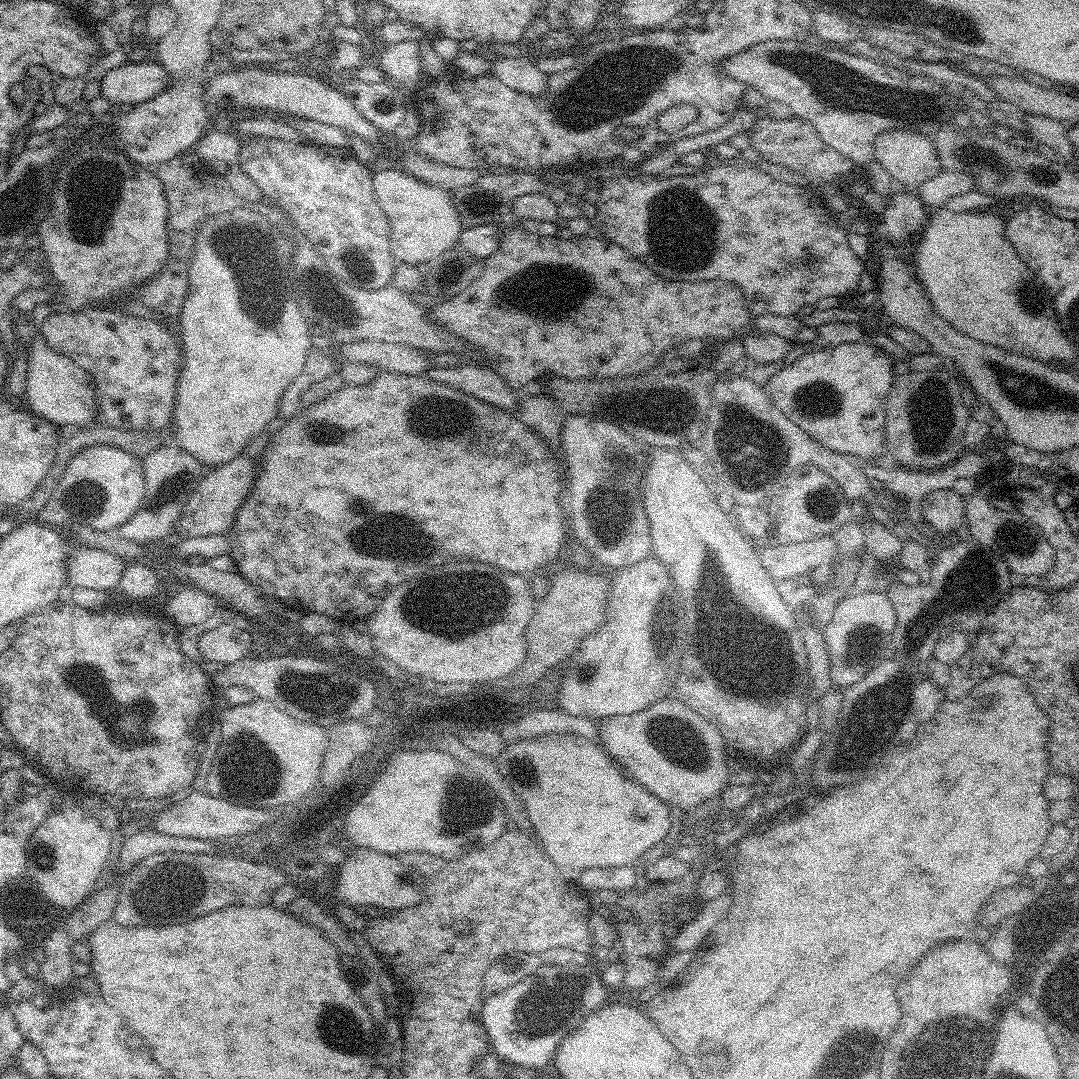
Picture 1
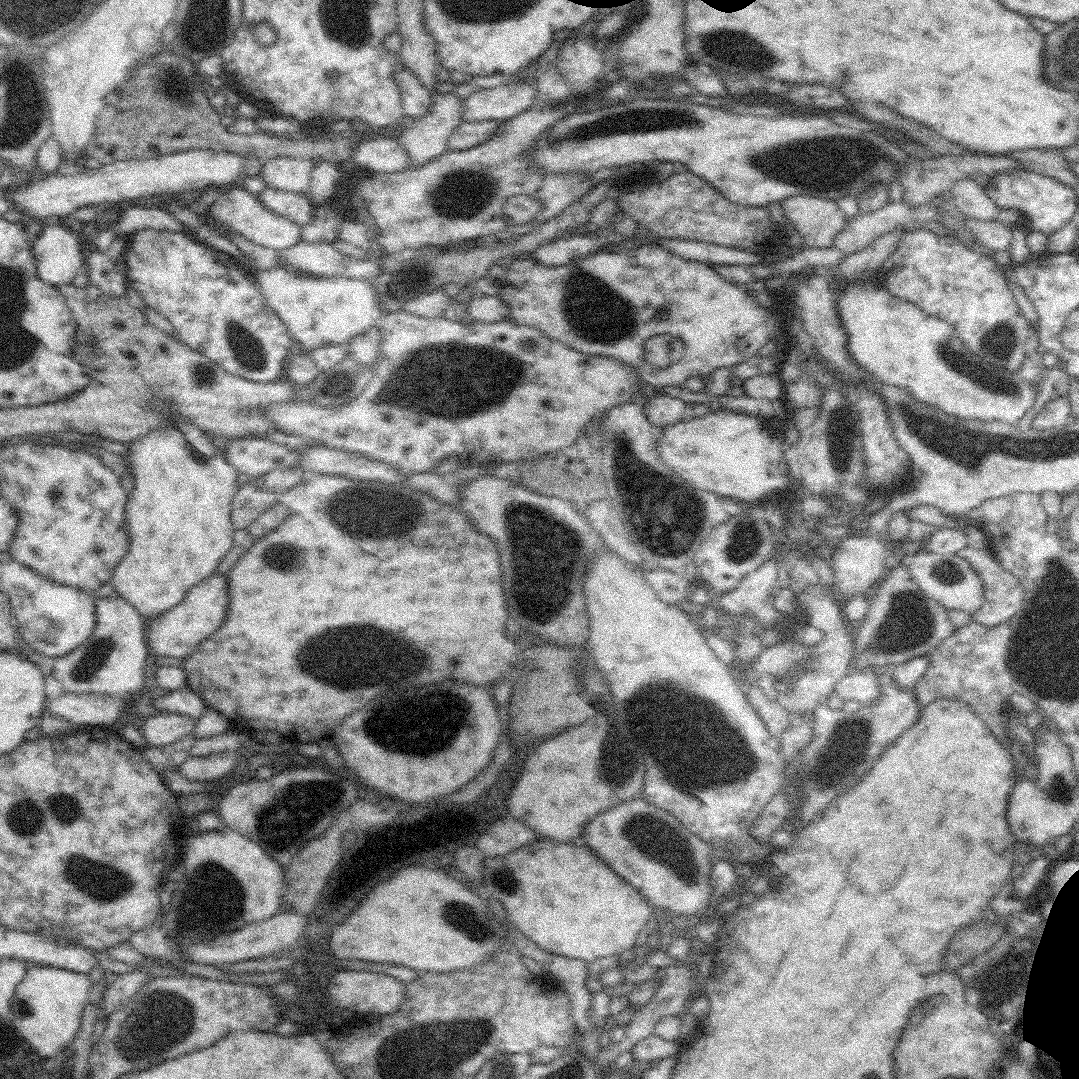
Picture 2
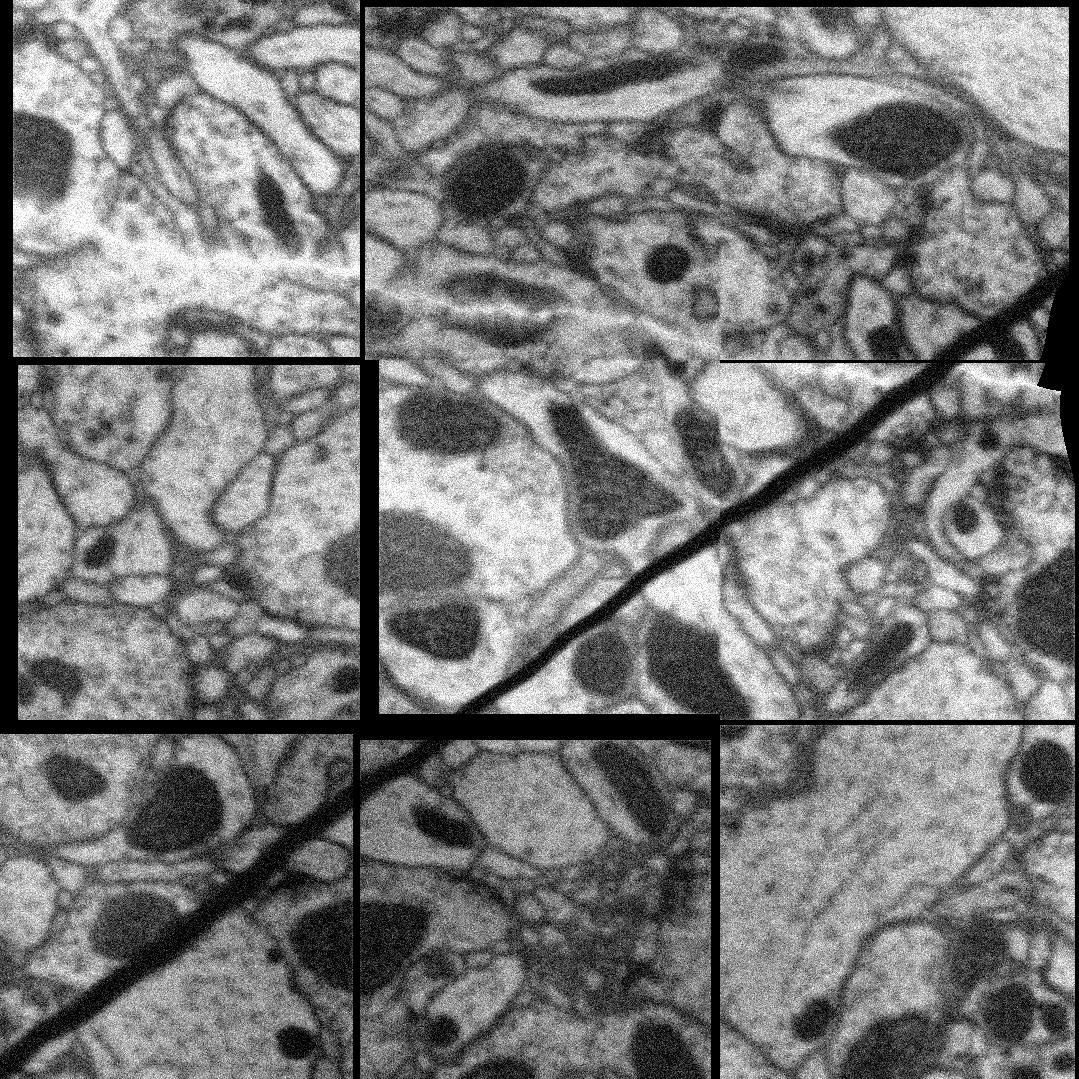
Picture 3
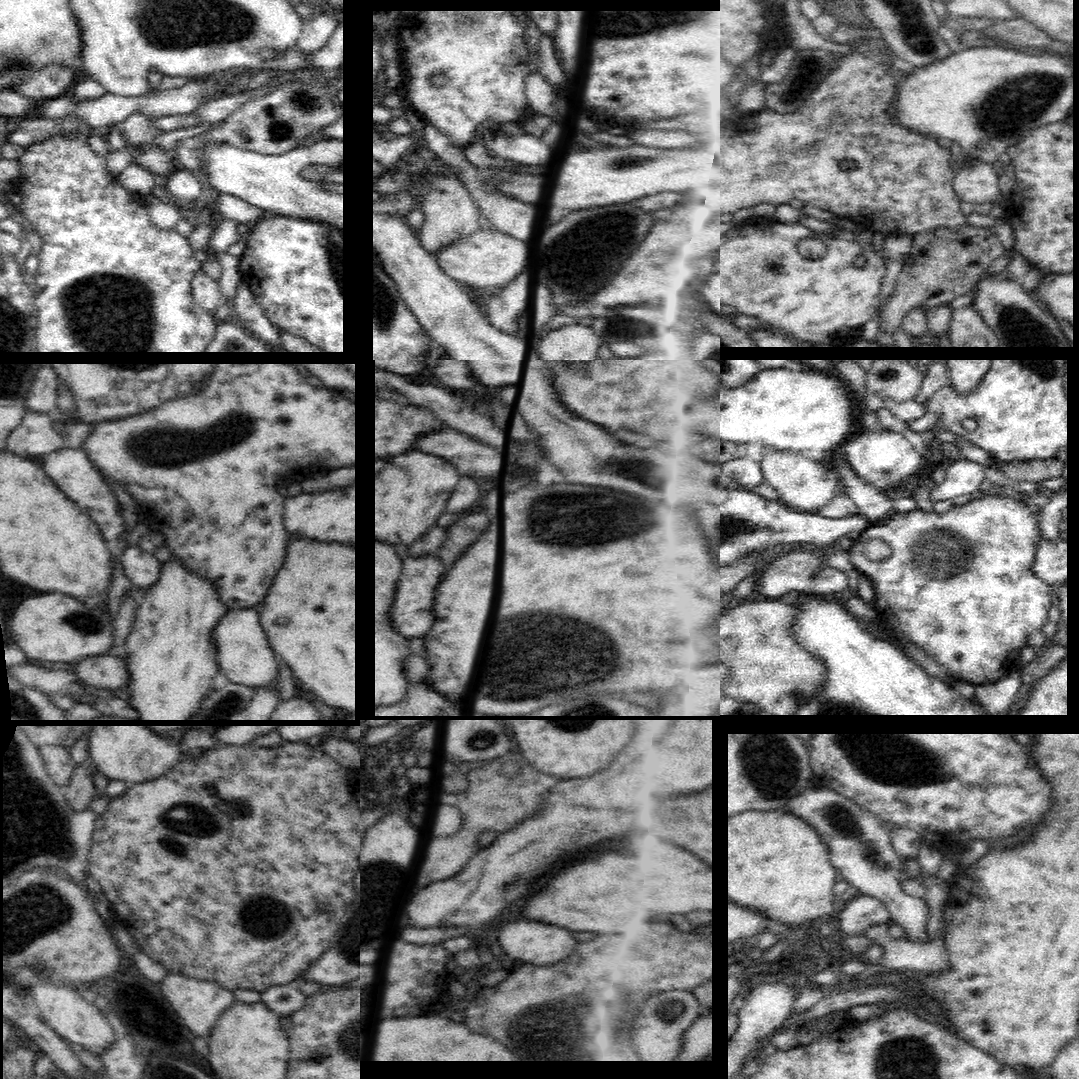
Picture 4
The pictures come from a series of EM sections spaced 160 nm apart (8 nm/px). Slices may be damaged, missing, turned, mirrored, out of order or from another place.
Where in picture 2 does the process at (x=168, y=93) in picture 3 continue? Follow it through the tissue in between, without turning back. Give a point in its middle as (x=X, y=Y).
(x=134, y=219)

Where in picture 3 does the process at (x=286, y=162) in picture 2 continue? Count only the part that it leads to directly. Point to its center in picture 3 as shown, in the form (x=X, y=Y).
(x=338, y=82)

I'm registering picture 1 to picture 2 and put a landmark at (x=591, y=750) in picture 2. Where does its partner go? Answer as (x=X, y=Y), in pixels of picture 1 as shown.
(x=635, y=659)

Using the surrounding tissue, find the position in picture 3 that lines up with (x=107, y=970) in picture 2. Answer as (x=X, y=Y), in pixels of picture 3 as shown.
(x=76, y=860)

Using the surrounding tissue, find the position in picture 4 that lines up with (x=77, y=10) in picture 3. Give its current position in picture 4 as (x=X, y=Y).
(x=141, y=166)

